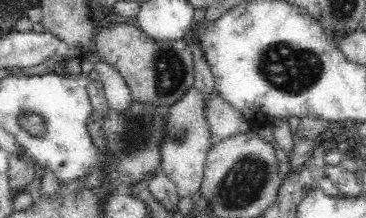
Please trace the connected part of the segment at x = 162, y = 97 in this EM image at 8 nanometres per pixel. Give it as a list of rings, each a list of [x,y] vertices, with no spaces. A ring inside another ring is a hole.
[[[116,23],[98,31],[94,45],[98,45],[94,49],[98,49],[101,61],[113,65],[124,78],[136,101],[171,106],[194,86],[193,47],[187,39],[156,41],[150,34],[144,33],[142,26]]]

